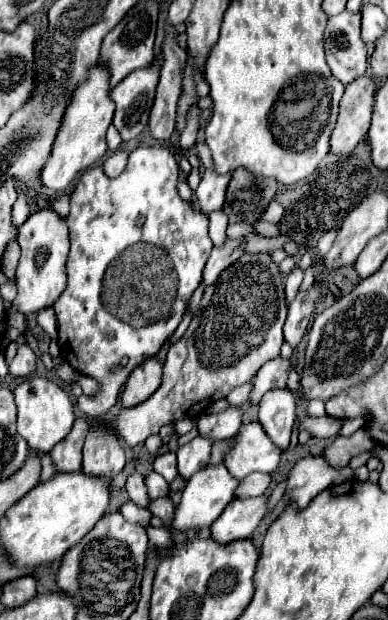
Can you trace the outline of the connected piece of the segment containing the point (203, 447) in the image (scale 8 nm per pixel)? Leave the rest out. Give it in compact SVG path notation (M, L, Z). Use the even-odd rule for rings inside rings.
M197 436L195 440L191 440L189 444L181 446L177 450L177 460L179 460L179 476L189 480L195 472L203 470L209 464L209 456L211 456L211 440L207 440L205 436Z

